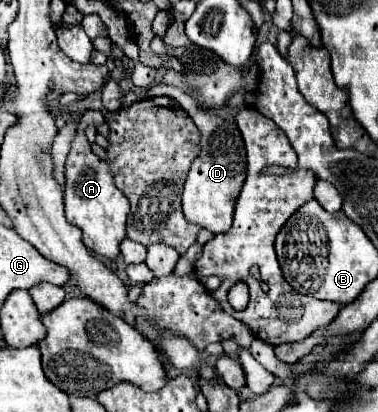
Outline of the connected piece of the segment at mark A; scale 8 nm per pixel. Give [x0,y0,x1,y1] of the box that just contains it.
[64,109,130,259]

